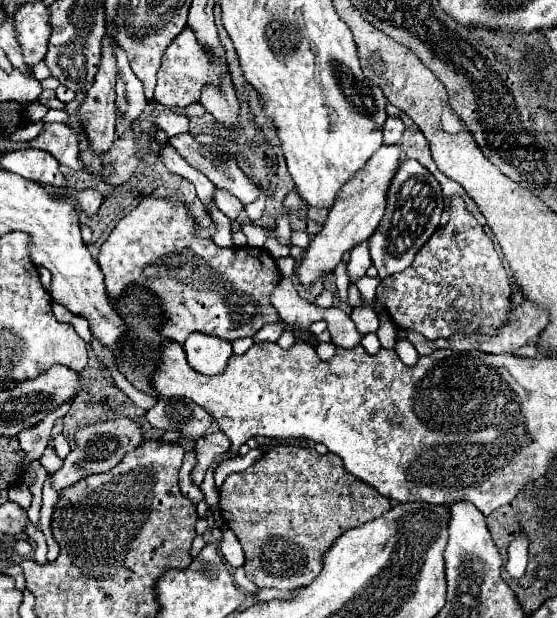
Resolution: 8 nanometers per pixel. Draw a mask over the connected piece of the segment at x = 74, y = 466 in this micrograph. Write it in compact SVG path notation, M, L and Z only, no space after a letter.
M118 418L118 420L110 420L110 422L96 422L96 424L86 424L86 426L78 428L74 450L70 450L70 454L66 456L64 466L56 474L52 474L52 488L56 492L62 492L64 488L74 486L76 482L80 482L86 476L100 474L100 472L114 468L124 458L124 454L138 448L142 442L144 442L144 438L142 438L140 426L128 418Z

